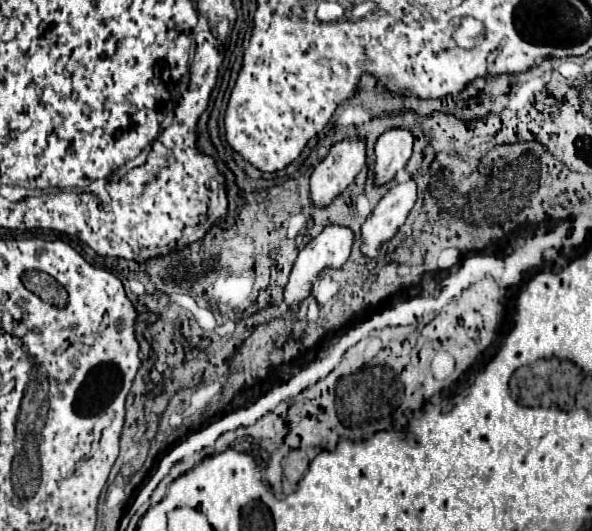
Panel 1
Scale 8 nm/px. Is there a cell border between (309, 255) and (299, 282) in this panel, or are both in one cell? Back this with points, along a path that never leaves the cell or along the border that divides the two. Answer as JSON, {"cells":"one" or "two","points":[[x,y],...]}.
{"cells":"one","points":[[304,269]]}

